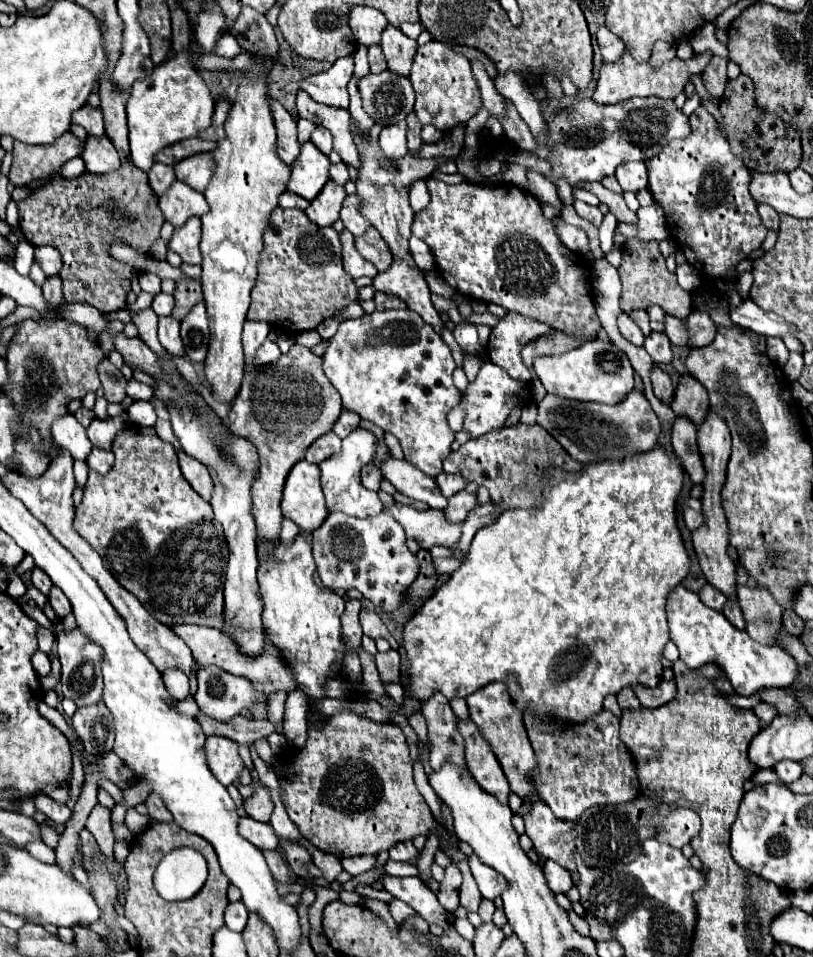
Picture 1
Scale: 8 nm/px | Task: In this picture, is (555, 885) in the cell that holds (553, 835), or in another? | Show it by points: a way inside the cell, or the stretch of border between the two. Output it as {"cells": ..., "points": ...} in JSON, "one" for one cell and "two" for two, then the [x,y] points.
{"cells":"two","points":[[544,860],[553,860],[554,862],[557,862],[560,866],[563,866],[564,868],[566,868],[566,870],[569,870],[571,873],[575,875]]}

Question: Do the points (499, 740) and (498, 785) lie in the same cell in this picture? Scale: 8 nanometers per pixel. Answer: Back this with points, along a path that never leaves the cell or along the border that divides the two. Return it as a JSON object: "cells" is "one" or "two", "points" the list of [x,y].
{"cells":"two","points":[[469,717],[480,727],[484,738],[490,743],[492,752],[498,758],[498,762],[510,783],[511,793]]}

